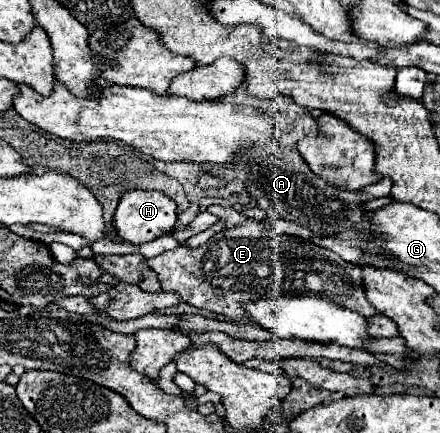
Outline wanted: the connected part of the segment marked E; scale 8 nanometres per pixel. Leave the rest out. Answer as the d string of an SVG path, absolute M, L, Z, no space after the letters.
M241 224L239 228L217 232L197 248L177 246L145 262L159 276L159 284L165 292L177 290L183 302L223 314L235 322L251 322L245 304L267 298L267 292L269 296L325 298L367 318L379 314L365 296L363 268L345 262L335 252L327 252L313 242L263 232L263 228L255 228L255 224Z

